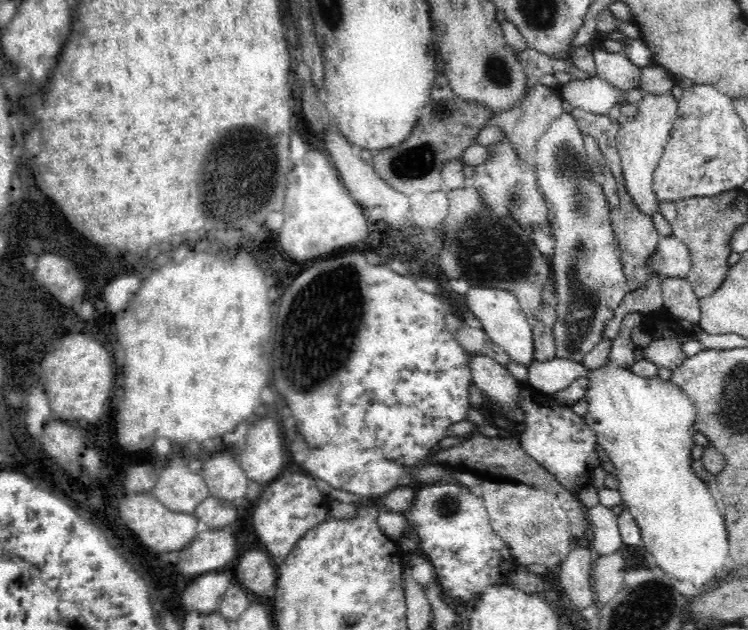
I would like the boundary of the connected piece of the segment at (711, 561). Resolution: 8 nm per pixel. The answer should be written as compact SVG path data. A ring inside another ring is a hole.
M608 360L606 366L602 368L596 368L596 370L590 370L588 372L588 382L590 382L590 390L584 394L584 400L588 402L588 414L584 416L586 418L586 424L592 426L592 430L596 430L596 438L598 438L598 444L606 450L606 454L610 456L614 468L616 468L616 478L618 478L618 492L622 494L622 504L628 506L628 512L634 516L634 520L638 522L640 526L640 532L642 532L642 550L646 554L650 554L654 558L654 566L658 570L664 570L668 574L672 574L678 582L692 582L694 588L698 590L698 594L704 594L706 590L712 590L708 588L710 582L716 582L716 578L720 576L720 572L724 570L724 566L730 566L732 560L730 560L730 540L728 540L728 528L726 528L726 518L724 514L720 512L720 498L716 492L712 492L708 488L708 484L692 470L692 458L690 458L690 450L696 446L696 440L694 440L694 434L698 434L698 430L694 428L696 424L696 406L694 402L682 392L678 390L676 386L672 386L672 382L668 380L666 374L660 374L660 376L654 376L654 378L642 378L642 376L636 376L630 372L628 366L616 366Z

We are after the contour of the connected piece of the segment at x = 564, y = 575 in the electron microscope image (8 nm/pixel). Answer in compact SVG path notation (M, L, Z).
M576 544L568 558L560 564L560 588L564 590L564 594L568 594L568 600L582 610L596 604L596 596L592 592L594 562L596 558L592 556L592 550L588 546Z

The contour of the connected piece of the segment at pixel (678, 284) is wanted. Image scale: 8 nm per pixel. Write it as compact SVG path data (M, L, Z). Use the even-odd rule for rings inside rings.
M662 278L664 308L672 312L674 324L688 320L692 324L700 322L700 298L694 294L692 284L686 278Z

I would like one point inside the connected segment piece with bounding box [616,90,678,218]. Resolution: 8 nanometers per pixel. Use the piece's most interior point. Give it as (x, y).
(642, 140)

